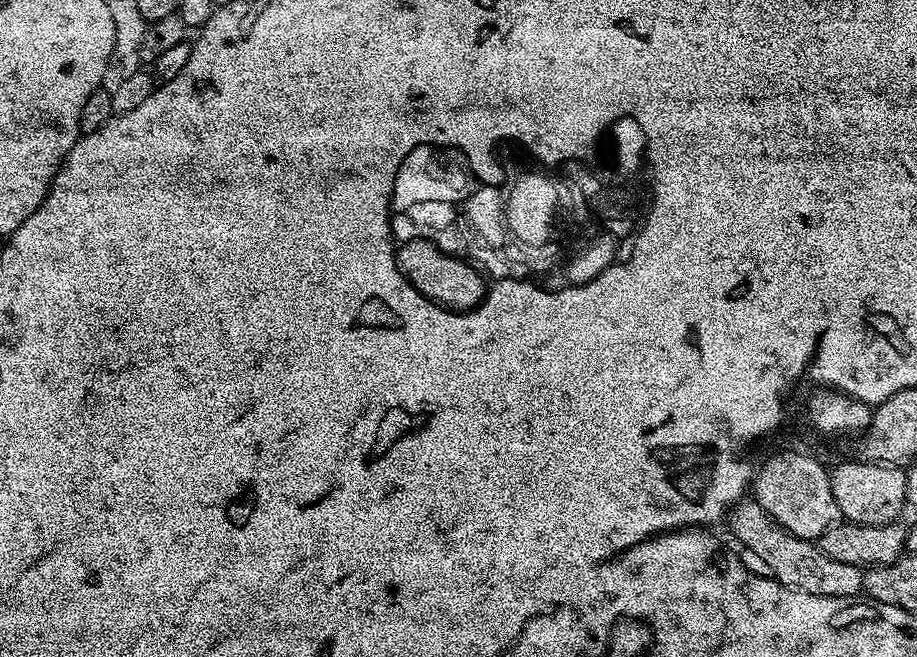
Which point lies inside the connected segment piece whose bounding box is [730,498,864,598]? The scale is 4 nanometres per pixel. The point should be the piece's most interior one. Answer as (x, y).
(800, 564)

